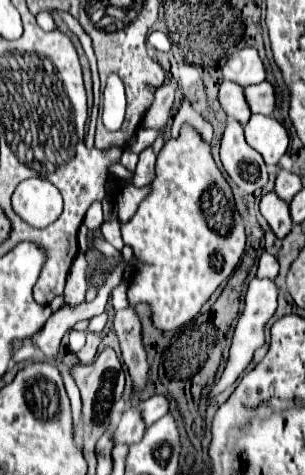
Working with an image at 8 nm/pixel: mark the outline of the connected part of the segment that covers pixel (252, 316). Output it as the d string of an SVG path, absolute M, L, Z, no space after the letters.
M252 278L248 282L248 290L244 294L244 310L242 314L238 316L238 322L236 322L236 328L234 328L234 334L232 334L232 344L230 344L230 356L228 356L228 362L226 362L226 368L220 376L220 380L210 388L210 398L214 398L216 394L224 392L230 384L234 384L234 380L246 370L246 366L250 364L252 360L252 354L256 348L260 348L264 344L264 326L266 322L272 318L272 314L276 312L276 298L278 298L278 288L274 282L270 280L260 280L260 278Z

